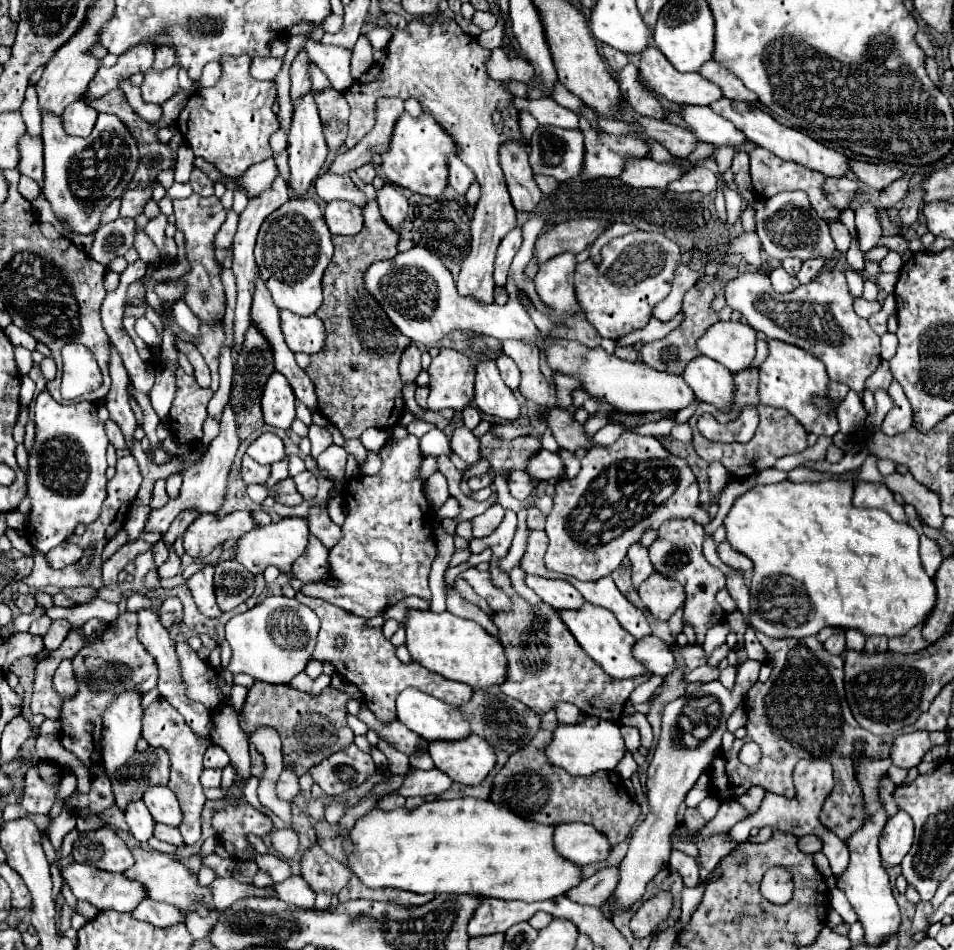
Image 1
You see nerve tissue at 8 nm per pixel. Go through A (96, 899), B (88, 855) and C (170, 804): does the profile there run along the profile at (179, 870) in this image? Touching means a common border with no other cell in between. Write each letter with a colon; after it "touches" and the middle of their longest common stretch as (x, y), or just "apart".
A: touches (138, 882)
B: touches (134, 862)
C: apart

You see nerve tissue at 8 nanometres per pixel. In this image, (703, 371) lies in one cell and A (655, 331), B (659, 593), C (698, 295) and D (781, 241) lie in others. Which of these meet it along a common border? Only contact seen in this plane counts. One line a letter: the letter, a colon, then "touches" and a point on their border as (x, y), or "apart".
A: apart
B: apart
C: touches (687, 362)
D: apart

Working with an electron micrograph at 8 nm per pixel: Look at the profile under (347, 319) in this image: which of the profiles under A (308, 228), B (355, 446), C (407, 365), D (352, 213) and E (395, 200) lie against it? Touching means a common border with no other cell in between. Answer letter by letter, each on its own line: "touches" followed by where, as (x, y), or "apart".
A: touches (324, 271)
B: touches (352, 437)
C: touches (398, 366)
D: touches (356, 233)
E: touches (382, 218)

